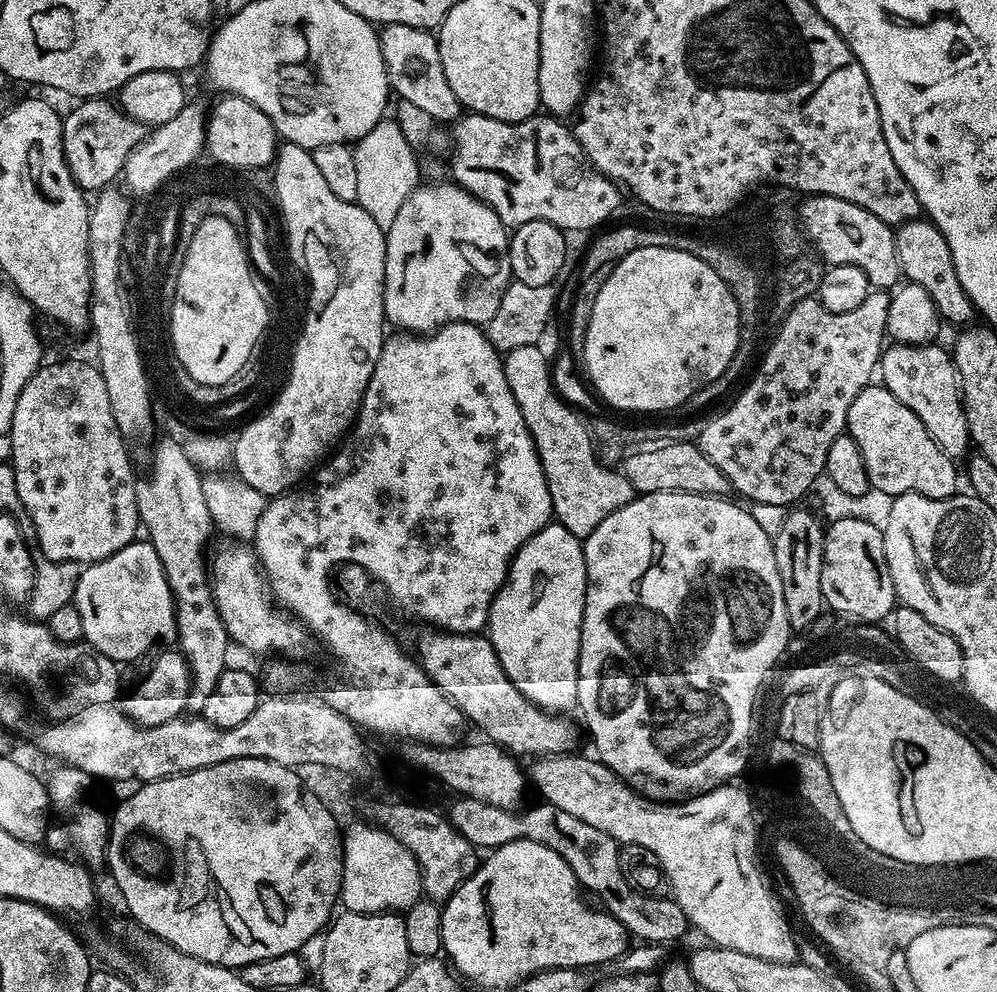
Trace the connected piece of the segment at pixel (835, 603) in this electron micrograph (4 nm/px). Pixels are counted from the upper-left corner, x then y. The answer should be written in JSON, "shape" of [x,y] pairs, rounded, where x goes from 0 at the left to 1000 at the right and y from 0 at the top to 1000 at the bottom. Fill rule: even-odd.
{"shape":[[[845,522],[829,529],[823,599],[827,610],[847,623],[860,621],[863,627],[887,627],[894,622],[901,606],[897,583],[893,583],[893,571],[889,571],[889,550],[884,533],[873,530],[871,526],[864,526],[861,522]]]}

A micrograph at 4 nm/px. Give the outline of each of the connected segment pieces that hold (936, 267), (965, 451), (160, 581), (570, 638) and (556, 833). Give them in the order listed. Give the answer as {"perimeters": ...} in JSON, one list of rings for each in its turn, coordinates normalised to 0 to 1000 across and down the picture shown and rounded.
{"perimeters":[[[[920,220],[902,227],[898,235],[897,252],[901,252],[904,279],[910,285],[925,288],[925,292],[937,300],[944,324],[970,328],[974,324],[971,322],[977,319],[977,311],[969,292],[965,292],[965,284],[961,284],[957,260],[953,256],[953,248],[949,248],[949,240],[945,240],[945,232],[938,230],[930,220]]],[[[892,346],[883,356],[881,379],[888,391],[913,413],[917,413],[919,420],[926,425],[933,442],[957,466],[963,466],[972,459],[975,443],[967,416],[967,396],[963,393],[963,379],[959,375],[959,366],[955,364],[955,356],[950,350],[942,351],[942,346],[934,347],[900,347]]],[[[137,542],[131,548],[122,550],[122,554],[110,558],[110,563],[102,563],[87,570],[78,583],[74,608],[82,623],[84,645],[91,653],[117,667],[136,665],[144,660],[147,662],[153,656],[152,648],[155,645],[160,645],[163,641],[173,643],[177,639],[177,607],[166,587],[155,547],[145,544]]],[[[551,526],[540,538],[536,538],[526,547],[514,563],[510,581],[505,591],[497,596],[489,616],[487,640],[504,667],[504,675],[524,696],[532,708],[548,718],[569,719],[569,714],[579,713],[580,700],[580,663],[582,662],[582,636],[588,611],[588,567],[583,541],[572,538],[568,530],[560,526]]],[[[461,802],[447,815],[447,822],[454,833],[481,857],[503,855],[517,847],[531,847],[552,853],[556,861],[570,870],[583,896],[590,898],[591,895],[603,907],[601,910],[608,918],[617,927],[624,929],[631,945],[639,949],[670,954],[673,953],[673,948],[682,948],[692,940],[688,921],[677,905],[641,899],[634,894],[633,889],[624,881],[622,855],[618,847],[612,845],[612,841],[591,833],[589,829],[584,829],[584,825],[576,825],[576,821],[568,821],[568,817],[560,817],[560,813],[549,808],[541,809],[535,815],[515,817],[493,813],[491,808],[483,808],[473,802]]]]}

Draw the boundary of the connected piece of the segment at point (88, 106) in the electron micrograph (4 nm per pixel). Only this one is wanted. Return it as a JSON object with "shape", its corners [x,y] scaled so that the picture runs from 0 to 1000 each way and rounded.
{"shape":[[[84,99],[77,109],[63,118],[61,127],[62,151],[70,175],[85,195],[96,196],[109,189],[112,181],[124,172],[124,164],[131,153],[144,142],[145,126],[140,125],[108,99]]]}

